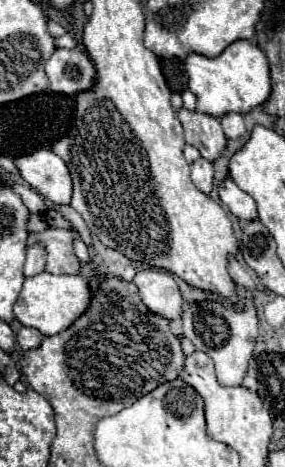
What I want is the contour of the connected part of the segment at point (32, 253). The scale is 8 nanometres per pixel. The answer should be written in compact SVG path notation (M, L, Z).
M35 242L33 246L27 248L27 260L25 260L25 276L35 276L45 270L45 260L47 260L47 248L41 242Z

